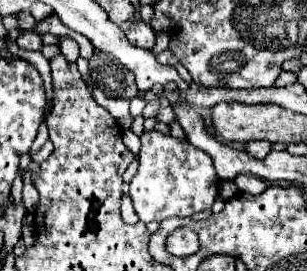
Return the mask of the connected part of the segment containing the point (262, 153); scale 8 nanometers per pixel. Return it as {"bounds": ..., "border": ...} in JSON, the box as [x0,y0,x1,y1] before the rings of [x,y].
{"bounds":[243,141,271,159],"border":[[[251,141],[243,149],[245,149],[245,153],[249,153],[255,159],[265,159],[267,153],[271,151],[271,143],[269,141]]]}

